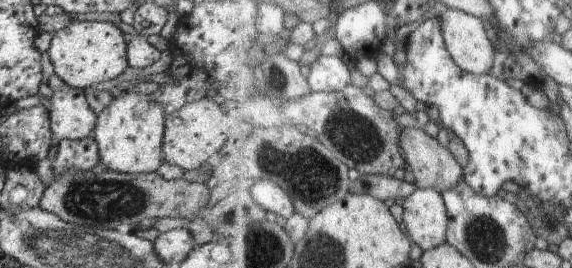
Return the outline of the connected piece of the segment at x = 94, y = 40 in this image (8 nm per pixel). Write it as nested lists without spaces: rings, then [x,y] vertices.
[[[81,19],[54,32],[50,47],[46,52],[53,63],[55,74],[67,86],[83,90],[96,83],[111,81],[125,71],[128,66],[127,44],[127,37],[113,22]]]

